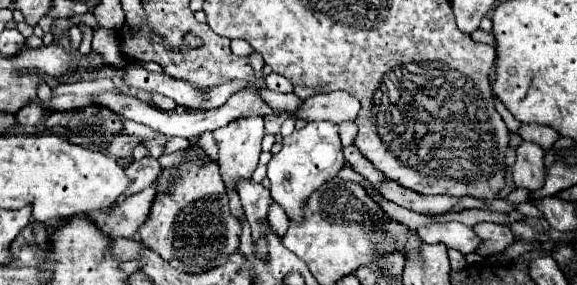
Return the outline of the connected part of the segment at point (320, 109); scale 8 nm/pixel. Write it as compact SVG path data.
M334 91L304 99L302 105L290 115L304 121L334 121L338 125L342 121L354 121L358 111L360 103L352 95L344 91Z

